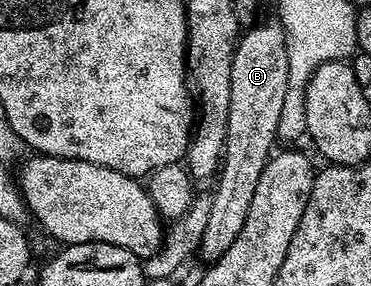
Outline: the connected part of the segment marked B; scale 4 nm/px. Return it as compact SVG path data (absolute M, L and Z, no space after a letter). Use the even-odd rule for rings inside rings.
M271 18L264 24L263 21L257 22L246 29L235 45L229 82L227 137L223 143L221 169L217 174L219 185L211 192L213 208L201 245L201 255L207 262L219 260L221 254L233 246L237 234L241 234L257 182L276 147L277 121L281 118L281 110L285 110L289 62L293 59L292 53L287 53L287 40L289 36L282 24L278 19Z

